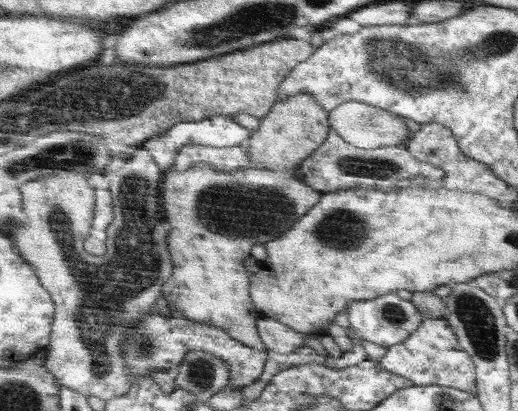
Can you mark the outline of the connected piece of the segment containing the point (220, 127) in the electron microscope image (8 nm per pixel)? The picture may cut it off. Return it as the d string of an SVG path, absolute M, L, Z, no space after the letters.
M216 116L212 119L175 124L160 137L153 137L144 142L141 147L150 154L152 160L158 164L158 168L166 168L168 171L171 168L174 169L174 157L183 147L191 146L191 144L203 144L203 146L217 148L240 146L246 149L250 135L252 135L250 130L236 124L231 117Z

